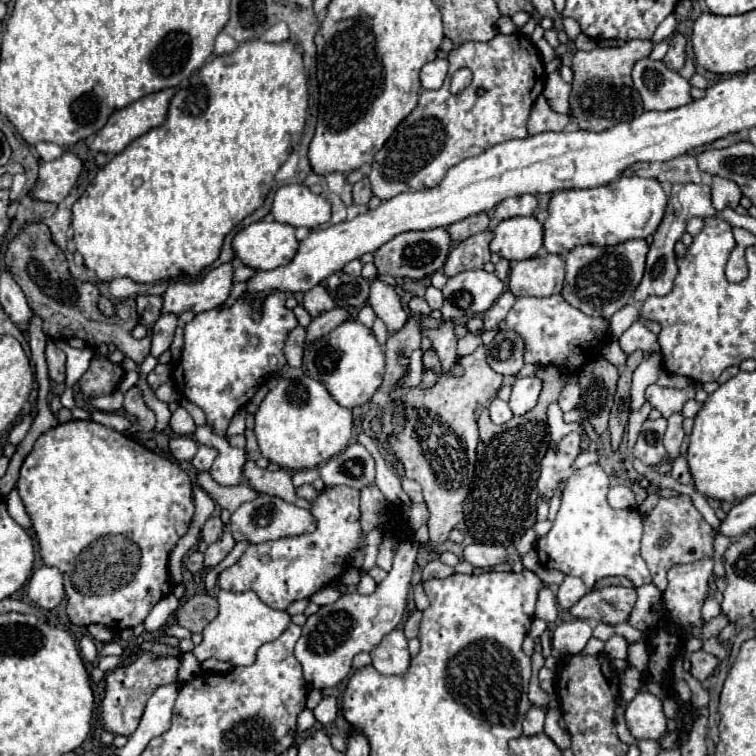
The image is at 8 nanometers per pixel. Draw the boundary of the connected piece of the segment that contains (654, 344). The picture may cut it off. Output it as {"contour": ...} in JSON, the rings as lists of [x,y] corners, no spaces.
{"contour":[[[642,321],[632,323],[622,335],[620,335],[620,347],[626,355],[632,355],[632,351],[642,349],[644,353],[656,351],[658,349],[658,337],[654,333],[650,333]]]}

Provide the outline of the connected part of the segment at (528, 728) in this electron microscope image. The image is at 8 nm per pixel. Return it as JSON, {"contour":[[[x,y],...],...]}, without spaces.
{"contour":[[[532,707],[524,717],[524,735],[534,737],[544,731],[544,711],[540,707]]]}

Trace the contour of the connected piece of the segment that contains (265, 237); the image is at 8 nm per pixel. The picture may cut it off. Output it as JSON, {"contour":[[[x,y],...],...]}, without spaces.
{"contour":[[[270,217],[250,223],[238,231],[232,241],[236,257],[240,257],[244,265],[260,271],[270,271],[288,263],[288,259],[296,255],[298,245],[296,227]]]}

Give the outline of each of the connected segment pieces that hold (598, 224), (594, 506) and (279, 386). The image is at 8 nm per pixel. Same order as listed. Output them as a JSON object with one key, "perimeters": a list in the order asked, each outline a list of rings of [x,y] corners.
{"perimeters":[[[[638,175],[616,179],[592,189],[558,191],[550,199],[550,217],[544,223],[544,249],[554,255],[566,255],[576,245],[616,245],[628,239],[646,239],[656,231],[664,217],[668,197],[656,179]]],[[[600,465],[578,469],[564,483],[564,497],[550,533],[536,543],[538,559],[544,567],[562,569],[566,575],[580,577],[588,587],[602,577],[628,577],[634,587],[650,583],[650,573],[640,557],[642,515],[636,509],[616,511],[606,501],[608,477]]],[[[306,375],[296,379],[284,377],[276,381],[258,407],[254,435],[260,453],[268,461],[292,471],[312,469],[348,447],[352,437],[352,413],[350,409],[340,407],[316,379]]]]}

